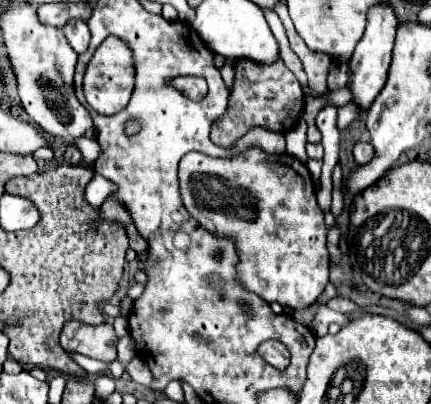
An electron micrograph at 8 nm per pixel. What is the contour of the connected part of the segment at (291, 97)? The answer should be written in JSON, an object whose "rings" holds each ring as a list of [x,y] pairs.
{"rings":[[[247,58],[235,60],[235,80],[229,94],[229,106],[223,120],[211,124],[211,140],[219,146],[231,146],[239,136],[243,136],[251,126],[265,126],[275,132],[287,132],[291,124],[303,114],[303,88],[295,74],[285,66],[283,58],[275,64],[259,64]]]}

